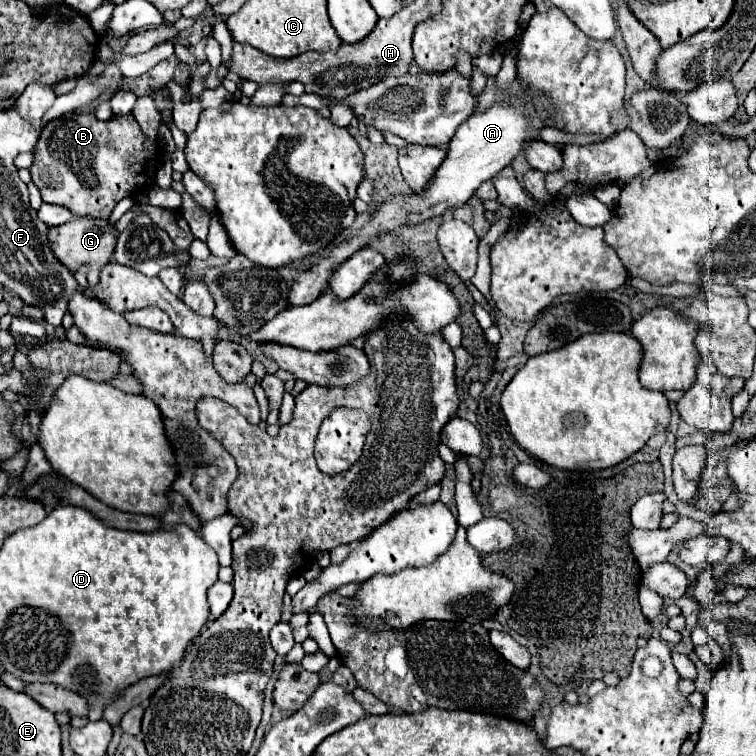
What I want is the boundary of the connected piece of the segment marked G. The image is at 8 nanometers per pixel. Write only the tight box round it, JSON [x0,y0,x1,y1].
[48,218,116,286]

